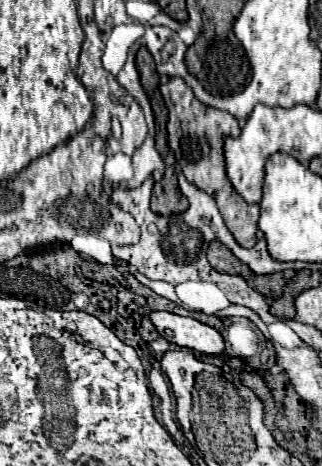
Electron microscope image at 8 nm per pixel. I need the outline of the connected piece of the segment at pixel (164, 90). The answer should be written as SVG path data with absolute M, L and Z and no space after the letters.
M169 78L165 84L161 84L161 96L165 100L165 106L169 110L167 120L167 132L169 132L169 148L173 150L177 164L181 166L185 178L201 188L203 192L211 194L217 202L217 208L229 228L229 232L235 236L235 240L243 248L255 246L257 238L257 220L259 220L259 204L247 204L231 186L225 169L225 158L223 151L223 138L235 131L238 135L241 129L234 116L212 107L193 106L195 96L191 88L181 78Z

